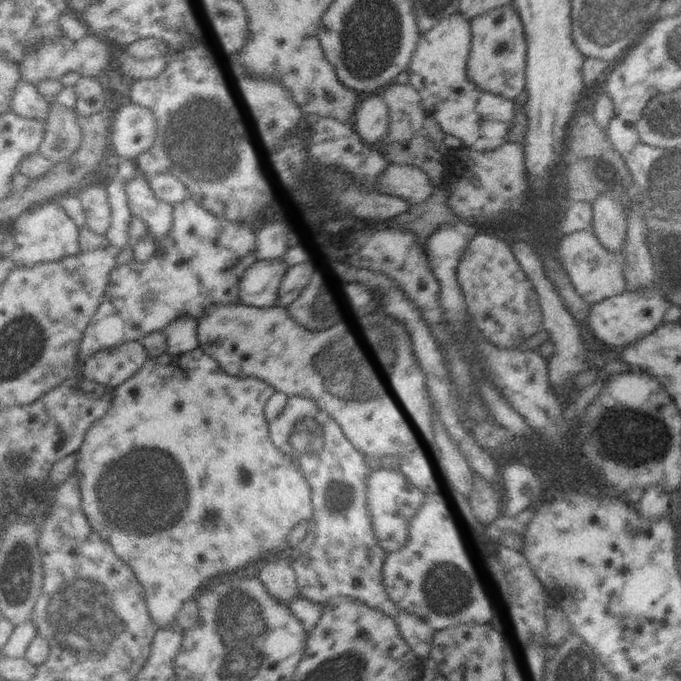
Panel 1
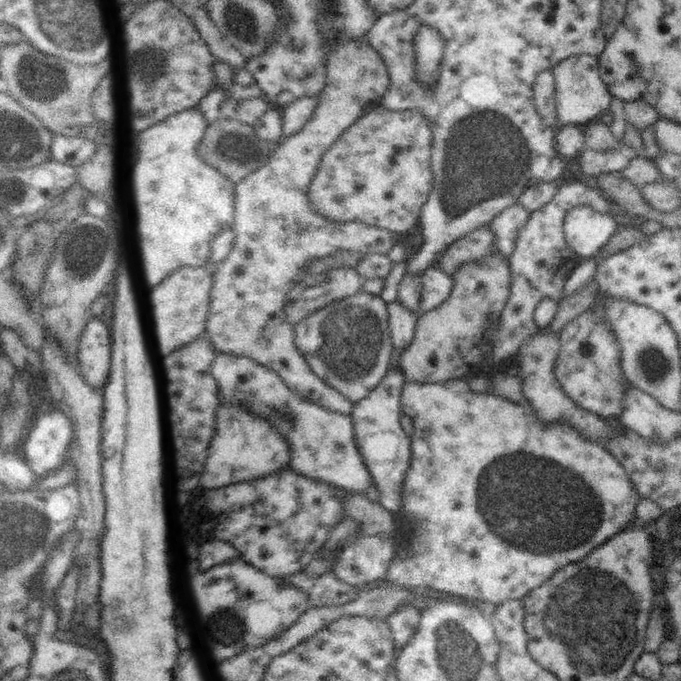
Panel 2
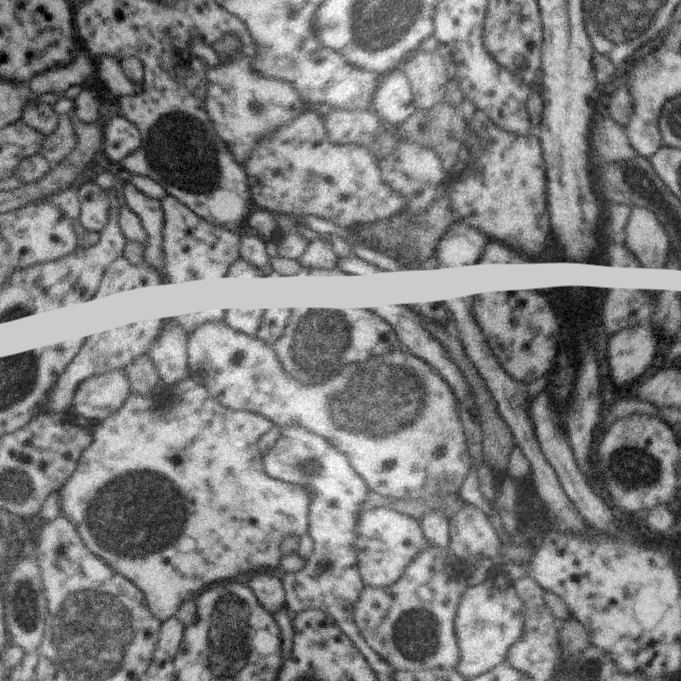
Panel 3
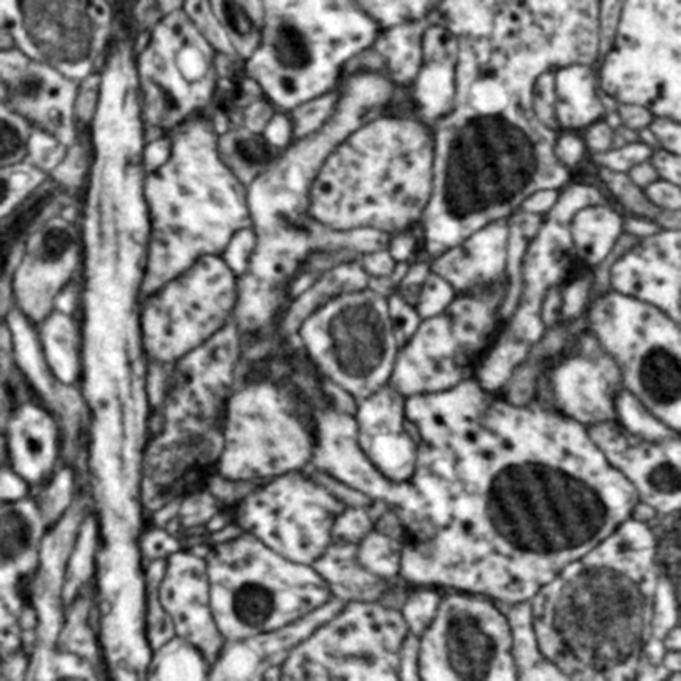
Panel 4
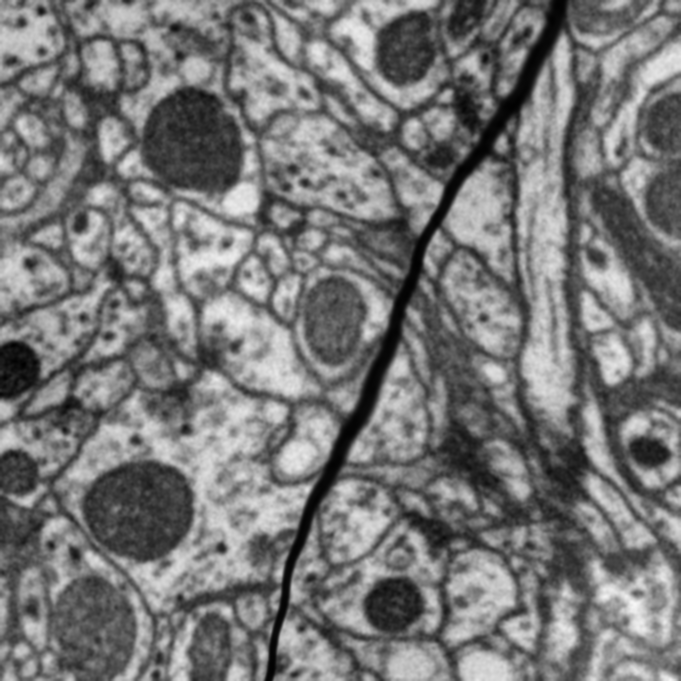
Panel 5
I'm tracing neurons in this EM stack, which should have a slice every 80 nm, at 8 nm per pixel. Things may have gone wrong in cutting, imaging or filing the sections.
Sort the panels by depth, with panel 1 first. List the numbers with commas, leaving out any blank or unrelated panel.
1, 3, 5, 4, 2

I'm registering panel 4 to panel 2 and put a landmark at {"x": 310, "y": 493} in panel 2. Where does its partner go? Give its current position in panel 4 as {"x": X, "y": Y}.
{"x": 320, "y": 489}

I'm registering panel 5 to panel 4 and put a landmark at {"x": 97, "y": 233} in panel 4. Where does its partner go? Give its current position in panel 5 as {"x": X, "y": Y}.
{"x": 561, "y": 248}

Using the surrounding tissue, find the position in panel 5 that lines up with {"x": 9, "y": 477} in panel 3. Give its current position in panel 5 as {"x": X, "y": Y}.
{"x": 13, "y": 464}

